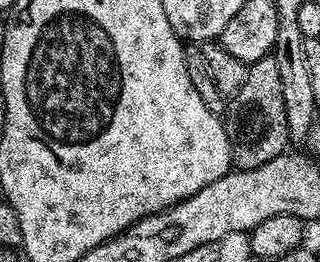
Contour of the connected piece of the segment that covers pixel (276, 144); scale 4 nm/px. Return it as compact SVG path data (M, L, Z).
M273 54L265 55L260 61L249 64L248 78L229 100L224 122L226 136L230 142L230 158L235 168L244 171L256 169L287 150L286 143L289 144L291 138L288 133L288 117L284 115L284 89L280 86L280 69L276 65Z

